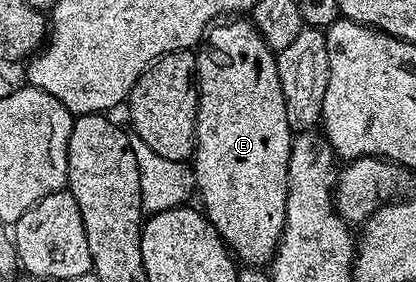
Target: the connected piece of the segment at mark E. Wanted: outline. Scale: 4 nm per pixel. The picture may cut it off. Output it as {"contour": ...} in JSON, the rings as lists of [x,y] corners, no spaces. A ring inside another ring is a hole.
{"contour":[[[237,17],[232,21],[221,21],[210,27],[205,38],[196,48],[195,54],[197,56],[197,145],[191,160],[191,170],[195,180],[196,194],[198,196],[201,194],[202,204],[200,203],[200,206],[203,208],[205,218],[209,220],[209,224],[216,229],[226,247],[242,264],[272,264],[273,254],[277,252],[277,246],[285,228],[285,202],[289,188],[289,158],[295,138],[287,121],[287,105],[283,101],[283,89],[279,85],[277,56],[265,44],[265,39],[259,34],[252,22],[245,17]]]}

